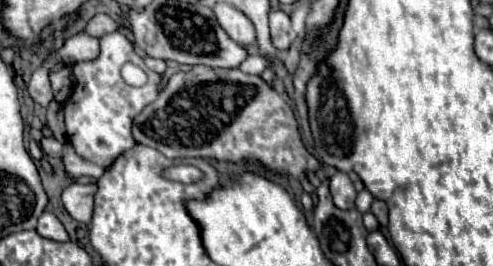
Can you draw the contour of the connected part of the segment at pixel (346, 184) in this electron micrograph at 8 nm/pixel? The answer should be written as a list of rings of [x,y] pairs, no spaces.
[[[336,172],[330,178],[330,194],[334,200],[334,206],[340,210],[350,210],[354,208],[354,200],[356,200],[356,190],[354,184],[350,182],[348,174],[344,172]]]

